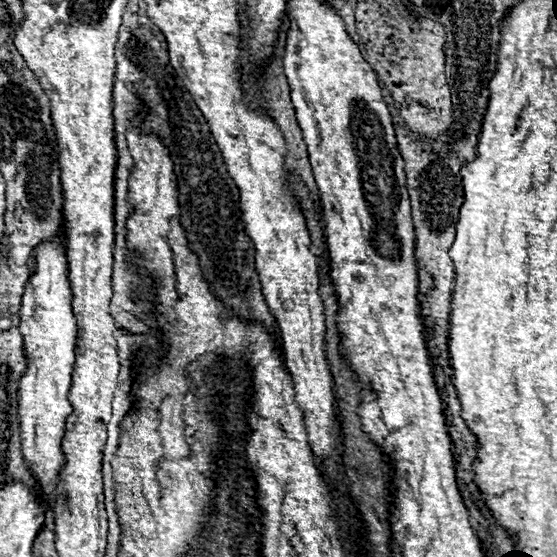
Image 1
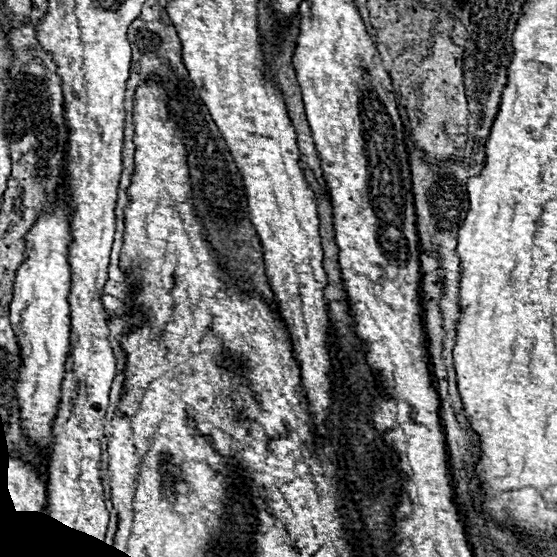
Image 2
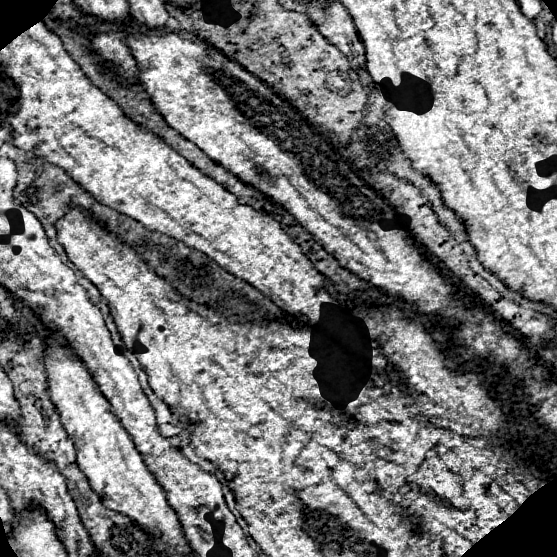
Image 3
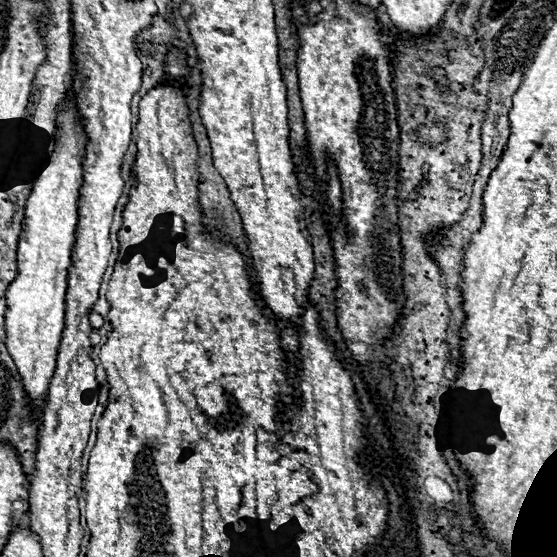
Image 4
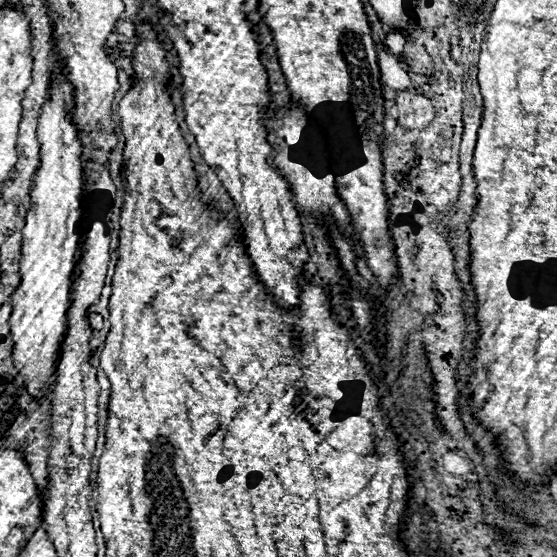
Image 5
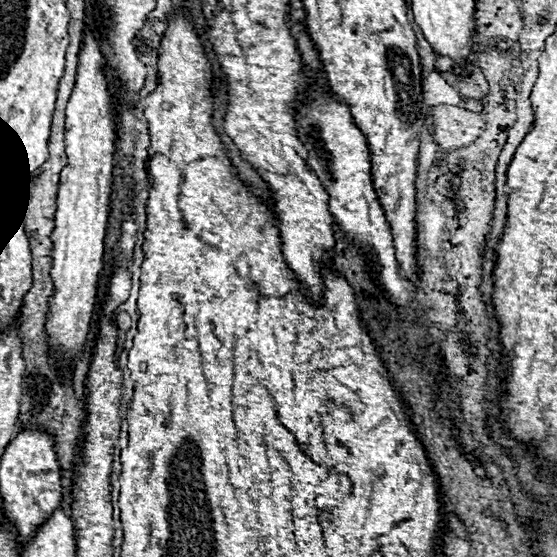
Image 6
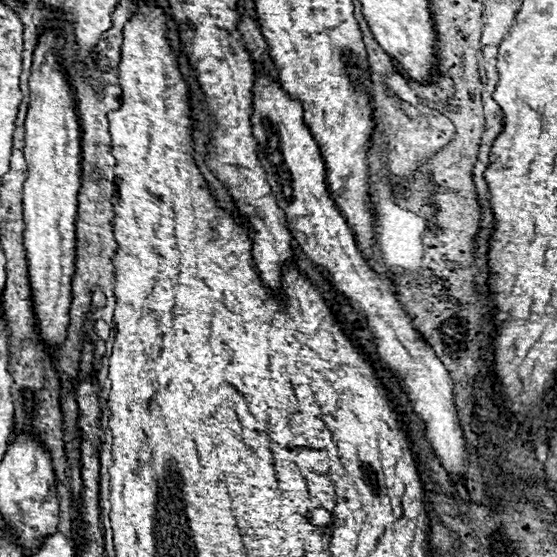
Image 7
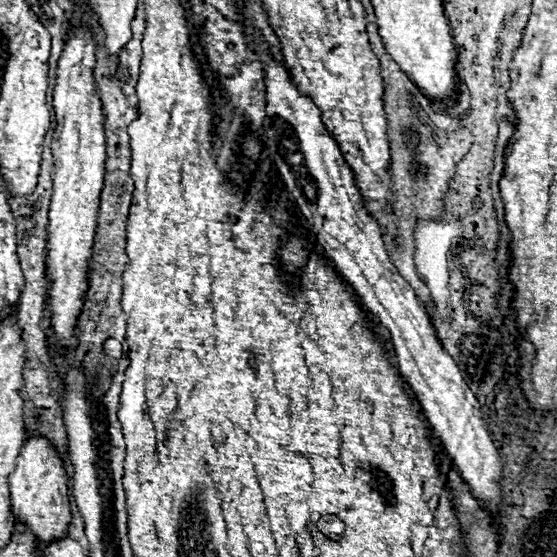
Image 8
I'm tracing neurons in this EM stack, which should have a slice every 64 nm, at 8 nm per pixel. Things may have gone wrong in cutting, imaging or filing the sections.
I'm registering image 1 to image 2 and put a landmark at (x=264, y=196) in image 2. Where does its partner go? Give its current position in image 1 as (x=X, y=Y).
(x=255, y=204)

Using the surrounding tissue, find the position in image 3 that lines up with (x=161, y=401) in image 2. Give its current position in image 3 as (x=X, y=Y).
(x=271, y=475)

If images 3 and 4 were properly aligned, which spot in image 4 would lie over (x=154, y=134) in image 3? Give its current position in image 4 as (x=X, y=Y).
(x=282, y=91)

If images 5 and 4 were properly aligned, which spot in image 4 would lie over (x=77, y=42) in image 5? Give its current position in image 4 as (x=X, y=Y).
(x=101, y=30)

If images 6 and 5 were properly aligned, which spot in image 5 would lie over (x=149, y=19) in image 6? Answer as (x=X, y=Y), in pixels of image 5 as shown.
(x=116, y=22)

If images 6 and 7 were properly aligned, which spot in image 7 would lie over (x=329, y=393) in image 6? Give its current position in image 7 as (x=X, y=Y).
(x=311, y=398)

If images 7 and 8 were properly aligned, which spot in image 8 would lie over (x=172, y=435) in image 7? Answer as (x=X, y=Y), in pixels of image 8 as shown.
(x=193, y=446)

